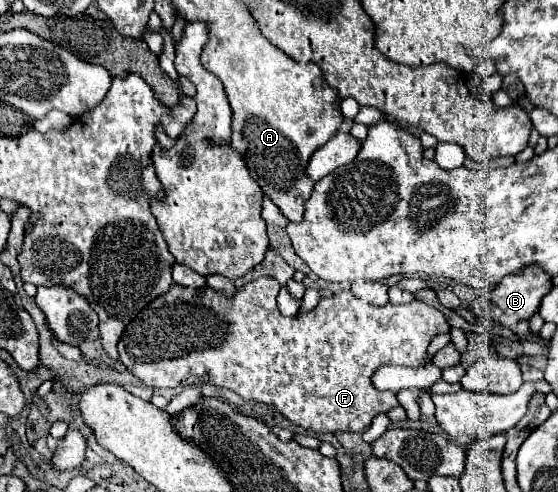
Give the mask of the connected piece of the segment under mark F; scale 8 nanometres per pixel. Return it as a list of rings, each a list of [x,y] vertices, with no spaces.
[[[258,278],[242,288],[238,288],[236,296],[228,298],[224,296],[222,292],[216,292],[208,286],[200,288],[200,290],[194,290],[194,288],[184,288],[184,286],[178,286],[178,284],[172,284],[170,290],[160,296],[158,300],[154,300],[152,304],[148,304],[124,330],[120,342],[118,342],[118,354],[120,354],[120,362],[128,368],[130,374],[134,374],[138,380],[142,380],[146,386],[150,388],[176,388],[176,386],[184,386],[184,384],[216,384],[220,388],[228,388],[228,390],[234,390],[236,394],[240,394],[242,398],[246,400],[256,400],[256,402],[264,402],[264,404],[272,404],[276,406],[292,424],[296,426],[302,426],[306,430],[312,430],[312,432],[338,432],[338,430],[348,430],[348,432],[360,432],[364,428],[370,426],[372,418],[376,414],[382,414],[382,412],[388,412],[390,408],[396,408],[398,406],[398,400],[396,400],[396,394],[394,392],[380,392],[374,388],[370,376],[374,374],[374,370],[382,364],[398,364],[398,366],[424,366],[424,356],[426,356],[426,346],[430,344],[430,340],[436,336],[436,334],[444,334],[444,332],[450,332],[450,324],[446,320],[446,316],[424,304],[424,302],[418,302],[418,300],[412,300],[410,304],[386,304],[386,306],[372,306],[368,302],[362,302],[358,300],[352,292],[340,292],[332,298],[322,298],[318,302],[318,306],[310,312],[306,312],[304,316],[292,316],[292,318],[286,318],[278,312],[278,306],[276,306],[276,296],[278,296],[278,290],[280,290],[280,284],[274,280],[274,278]]]

